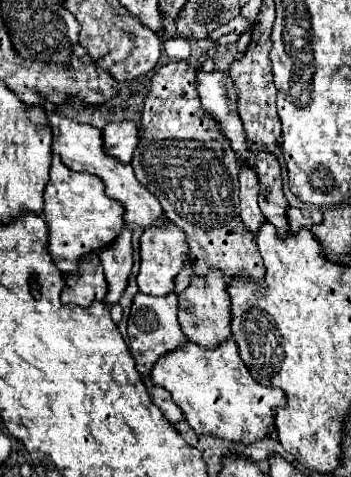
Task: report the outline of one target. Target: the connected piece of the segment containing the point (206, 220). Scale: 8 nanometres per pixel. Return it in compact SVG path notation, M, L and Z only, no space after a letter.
M174 61L174 63L168 63L164 67L160 67L154 75L152 75L152 89L150 89L150 95L146 97L146 105L144 105L144 115L142 115L142 137L140 137L140 143L134 151L134 157L132 157L132 167L134 167L134 173L138 177L138 181L150 189L150 193L160 201L160 205L164 207L164 213L170 221L174 221L174 225L178 225L184 233L186 233L186 243L190 247L190 253L194 255L194 259L198 259L202 265L206 267L216 267L220 269L228 279L232 277L238 277L240 273L244 277L250 277L254 279L256 283L264 283L264 263L262 263L262 257L258 253L258 245L252 237L252 233L246 229L246 225L242 223L240 219L240 207L238 207L238 175L240 175L240 167L238 167L238 159L236 159L236 153L232 153L230 149L230 143L228 139L222 135L222 131L218 129L216 121L202 109L202 103L200 103L200 97L198 97L198 89L196 89L196 69L188 63L188 61Z

